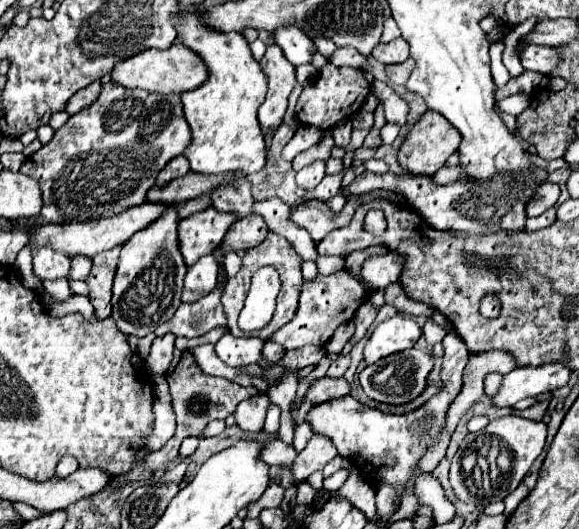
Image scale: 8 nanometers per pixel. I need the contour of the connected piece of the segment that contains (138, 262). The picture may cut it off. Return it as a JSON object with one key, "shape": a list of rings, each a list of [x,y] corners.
{"shape":[[[167,209],[165,217],[159,217],[155,225],[135,233],[121,249],[113,283],[111,319],[117,323],[117,329],[123,335],[145,337],[153,333],[155,327],[169,321],[181,305],[183,277],[187,267],[179,253],[177,225],[177,209]]]}

